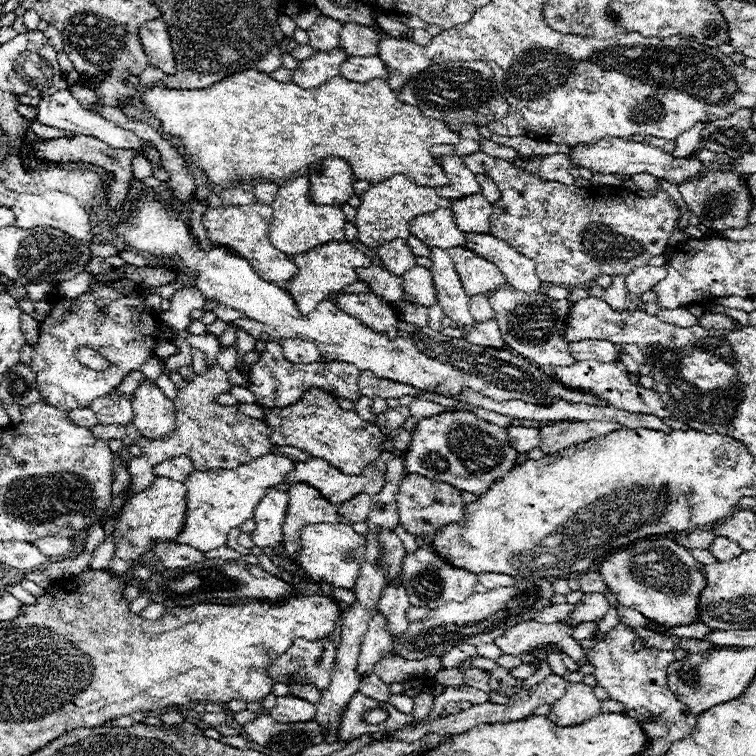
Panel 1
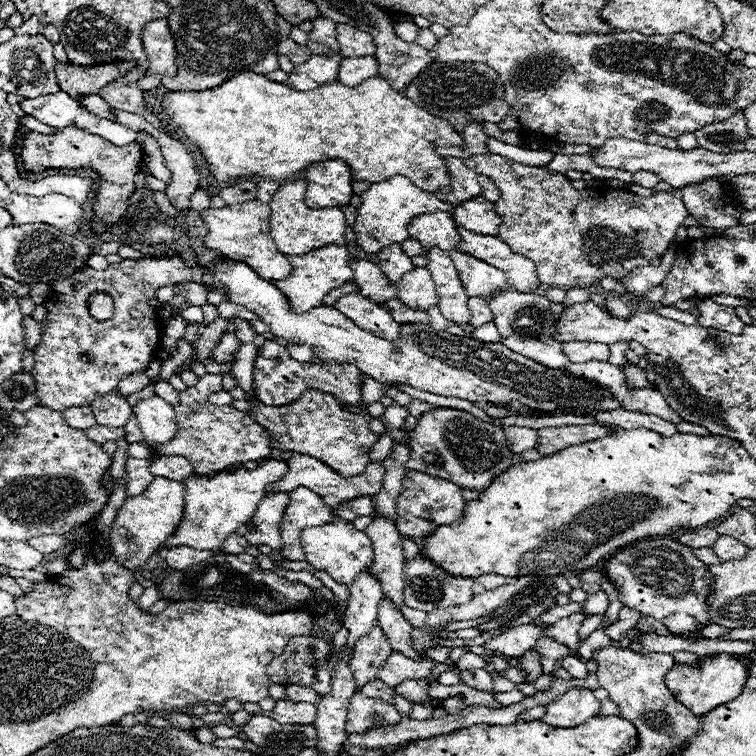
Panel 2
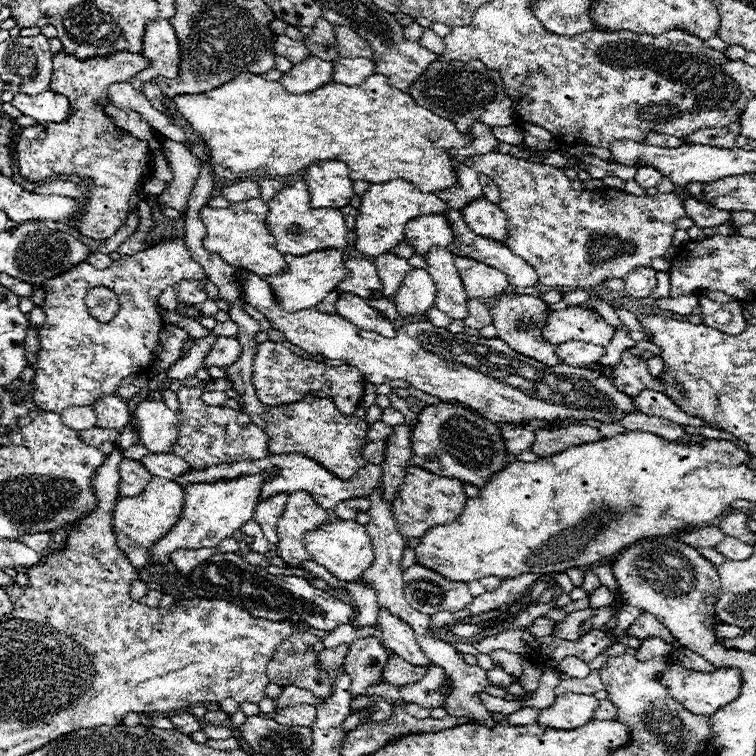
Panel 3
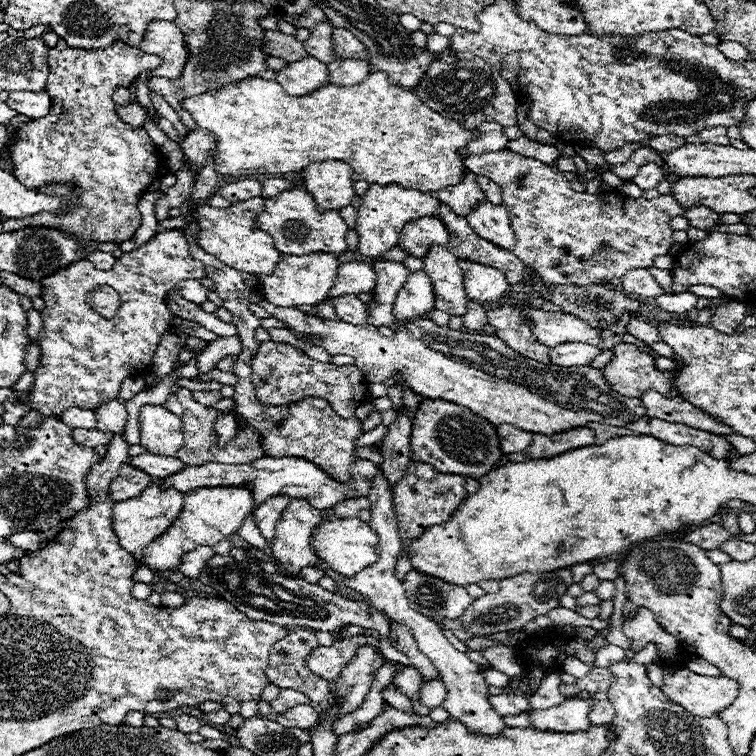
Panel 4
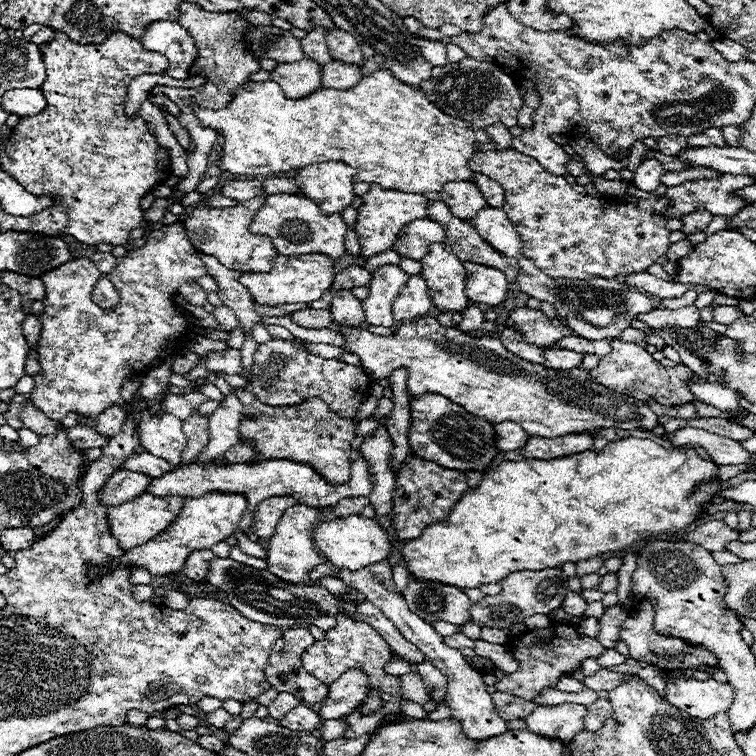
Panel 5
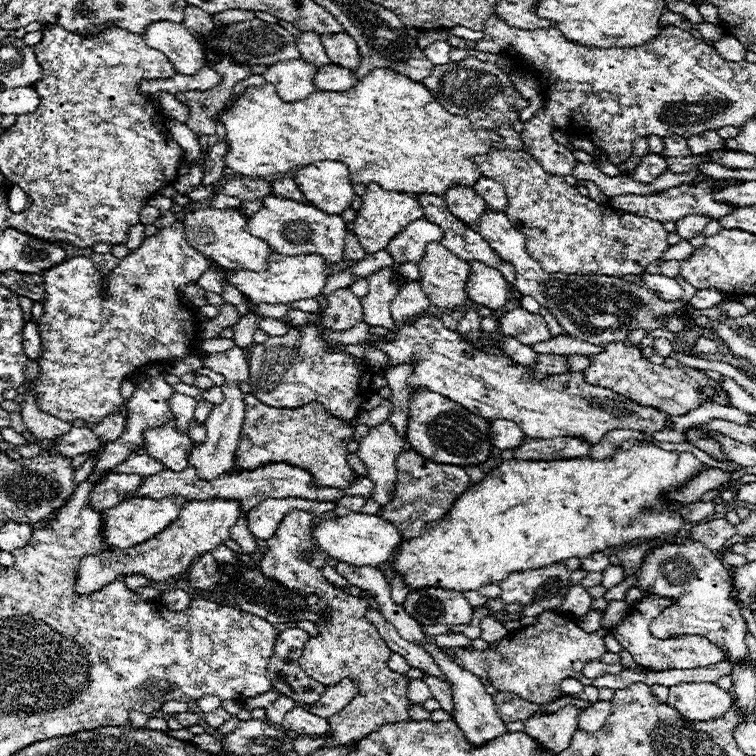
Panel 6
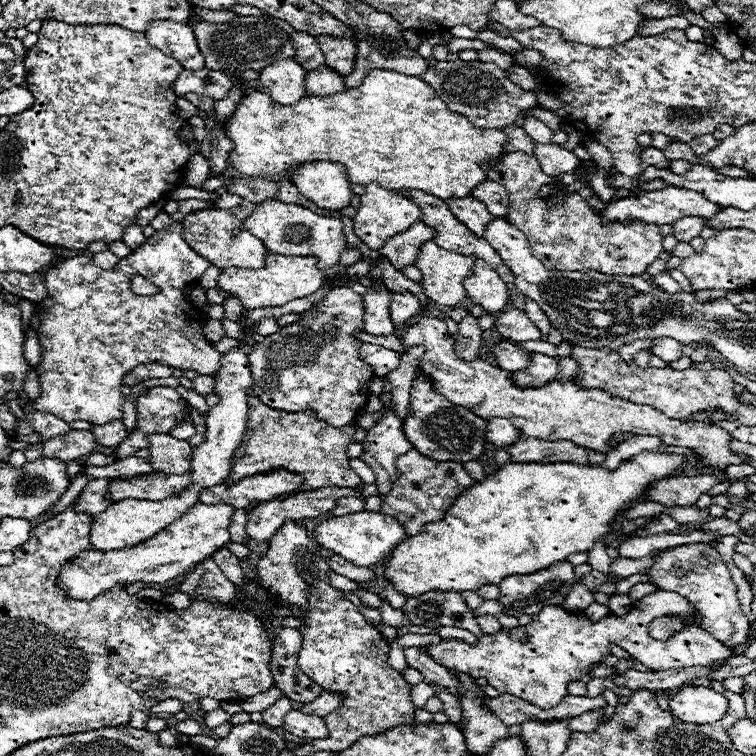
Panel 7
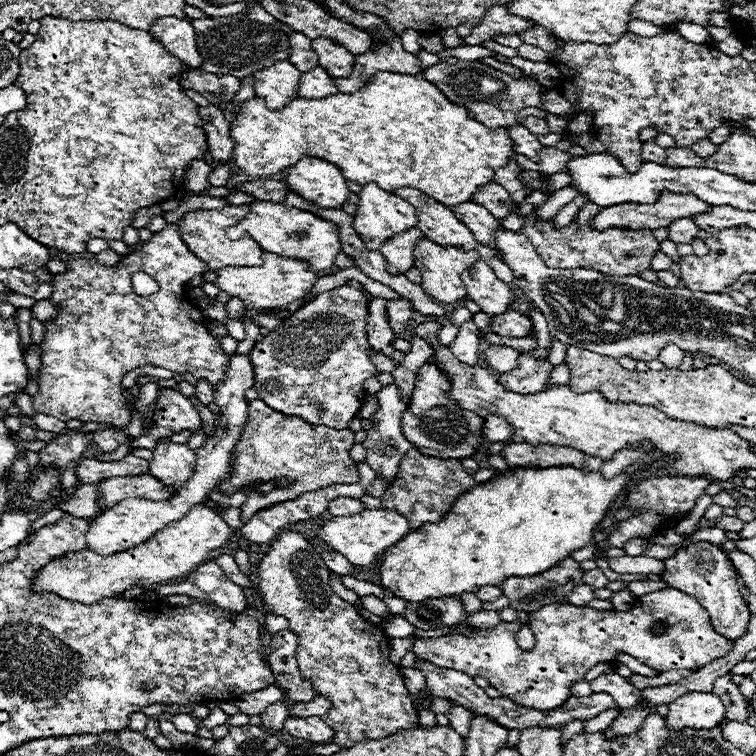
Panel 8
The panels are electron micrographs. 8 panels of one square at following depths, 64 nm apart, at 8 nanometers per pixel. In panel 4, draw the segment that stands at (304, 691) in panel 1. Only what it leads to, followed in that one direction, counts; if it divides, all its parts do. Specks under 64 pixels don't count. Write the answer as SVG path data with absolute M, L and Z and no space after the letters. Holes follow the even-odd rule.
M280 690L278 698L270 702L270 708L272 708L274 714L282 714L284 710L288 710L292 706L298 706L300 702L310 702L310 700L306 698L306 694L300 694L296 690Z

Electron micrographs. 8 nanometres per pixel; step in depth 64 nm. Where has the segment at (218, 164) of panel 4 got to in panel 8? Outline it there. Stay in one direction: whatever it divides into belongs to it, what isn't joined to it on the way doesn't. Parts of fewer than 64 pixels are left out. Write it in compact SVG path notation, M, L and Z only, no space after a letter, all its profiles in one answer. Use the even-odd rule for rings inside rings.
M378 72L354 94L338 92L320 100L294 98L276 112L270 112L264 100L252 98L242 104L236 118L236 124L230 128L230 136L236 142L234 162L250 176L276 174L308 154L336 164L342 170L344 178L354 180L362 186L374 182L388 192L400 186L410 186L418 188L430 198L436 198L436 202L444 202L444 206L450 208L464 200L470 200L476 188L492 182L492 170L498 170L504 166L504 162L508 162L508 158L514 158L516 154L508 128L488 128L470 118L464 106L452 104L432 82L424 80L422 74L408 76Z

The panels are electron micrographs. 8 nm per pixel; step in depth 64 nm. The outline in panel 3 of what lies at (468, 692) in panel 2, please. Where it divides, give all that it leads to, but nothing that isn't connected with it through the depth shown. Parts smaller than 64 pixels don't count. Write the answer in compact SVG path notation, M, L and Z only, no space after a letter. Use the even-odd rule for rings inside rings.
M482 692L482 702L486 704L488 710L498 712L498 714L514 714L514 712L522 710L522 706L524 706L520 700L504 700L504 698L490 696L486 692Z

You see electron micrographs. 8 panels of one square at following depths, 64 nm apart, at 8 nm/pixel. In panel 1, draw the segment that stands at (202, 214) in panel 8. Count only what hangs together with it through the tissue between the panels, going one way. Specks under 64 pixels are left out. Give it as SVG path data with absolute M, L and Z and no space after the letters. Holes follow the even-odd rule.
M252 202L246 206L224 206L224 208L208 208L202 216L202 224L208 230L208 240L214 246L224 246L232 250L234 254L242 256L244 260L250 262L250 266L256 270L256 274L262 280L268 282L286 282L296 276L298 268L296 264L288 258L288 254L276 250L270 242L268 228L272 222L272 208L260 202Z

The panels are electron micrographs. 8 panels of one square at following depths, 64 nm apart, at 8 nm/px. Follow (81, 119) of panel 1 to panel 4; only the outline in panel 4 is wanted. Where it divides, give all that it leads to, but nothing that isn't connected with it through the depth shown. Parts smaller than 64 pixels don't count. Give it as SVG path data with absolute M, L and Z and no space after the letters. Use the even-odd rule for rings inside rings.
M18 90L18 92L8 92L6 100L8 108L16 110L18 114L24 114L28 118L42 118L50 112L50 96L44 92L28 92L28 90Z

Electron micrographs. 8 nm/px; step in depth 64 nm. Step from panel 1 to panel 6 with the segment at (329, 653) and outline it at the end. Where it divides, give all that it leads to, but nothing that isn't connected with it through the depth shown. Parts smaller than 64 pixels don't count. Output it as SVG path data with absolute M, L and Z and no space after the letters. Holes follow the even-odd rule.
M286 628L284 632L280 632L268 664L268 678L274 690L288 694L288 698L296 698L296 702L302 704L314 704L326 688L320 682L312 680L298 664L306 642L308 632L300 628Z

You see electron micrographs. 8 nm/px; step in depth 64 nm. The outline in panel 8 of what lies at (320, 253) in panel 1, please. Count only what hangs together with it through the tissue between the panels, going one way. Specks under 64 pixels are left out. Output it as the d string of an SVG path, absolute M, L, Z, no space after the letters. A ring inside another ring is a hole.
M272 252L262 254L262 266L252 268L238 268L226 266L216 270L216 286L226 292L230 298L238 298L244 302L246 310L260 310L260 308L282 308L290 302L300 300L306 290L310 290L316 282L316 274L308 270L308 262L284 258Z

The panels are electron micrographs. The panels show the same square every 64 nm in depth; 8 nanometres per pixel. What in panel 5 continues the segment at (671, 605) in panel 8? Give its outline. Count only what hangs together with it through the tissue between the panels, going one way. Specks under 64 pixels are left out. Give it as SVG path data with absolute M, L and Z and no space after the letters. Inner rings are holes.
M640 602L638 608L634 610L634 614L628 616L620 626L618 636L628 646L630 656L634 660L652 664L652 666L656 666L660 670L688 670L688 668L698 668L702 664L708 664L708 666L718 664L718 658L700 644L690 644L690 642L686 642L682 638L670 638L670 636L656 634L652 622L654 622L654 606L650 606L650 602ZM550 620L550 624L546 628L530 630L526 634L522 634L518 640L514 640L510 644L510 652L512 652L514 660L518 662L518 670L514 674L502 672L500 668L496 668L496 664L492 660L482 658L482 656L468 658L468 664L476 666L476 670L480 670L480 674L494 674L496 690L504 690L508 694L520 694L520 698L534 700L544 688L554 688L564 674L572 674L578 666L582 666L582 662L586 658L598 658L604 652L604 648L600 646L598 638L580 636L574 626Z

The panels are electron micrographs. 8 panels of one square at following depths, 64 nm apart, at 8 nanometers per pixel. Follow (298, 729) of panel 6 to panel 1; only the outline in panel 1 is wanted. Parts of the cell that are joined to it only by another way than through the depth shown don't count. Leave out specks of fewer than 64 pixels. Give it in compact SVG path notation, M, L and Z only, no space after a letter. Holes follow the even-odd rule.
M288 694L276 700L276 706L270 710L270 716L276 718L276 722L310 722L314 718L314 712L314 704Z

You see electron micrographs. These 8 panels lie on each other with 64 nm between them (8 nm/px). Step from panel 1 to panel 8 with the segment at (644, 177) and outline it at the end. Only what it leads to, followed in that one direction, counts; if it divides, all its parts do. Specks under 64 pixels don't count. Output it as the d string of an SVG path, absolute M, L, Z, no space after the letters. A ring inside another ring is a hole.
M654 140L652 142L644 142L644 146L642 146L642 160L644 162L664 164L666 162L666 148L658 146Z

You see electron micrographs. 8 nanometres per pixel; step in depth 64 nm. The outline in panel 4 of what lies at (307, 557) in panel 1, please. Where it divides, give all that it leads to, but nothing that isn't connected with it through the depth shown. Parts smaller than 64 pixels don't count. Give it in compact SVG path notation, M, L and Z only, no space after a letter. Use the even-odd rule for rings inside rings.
M336 518L334 522L324 522L314 530L310 546L314 548L318 558L322 558L328 564L328 568L332 568L342 576L354 576L360 570L368 568L370 564L378 562L378 554L376 554L378 542L380 538L370 528L368 522L358 518Z

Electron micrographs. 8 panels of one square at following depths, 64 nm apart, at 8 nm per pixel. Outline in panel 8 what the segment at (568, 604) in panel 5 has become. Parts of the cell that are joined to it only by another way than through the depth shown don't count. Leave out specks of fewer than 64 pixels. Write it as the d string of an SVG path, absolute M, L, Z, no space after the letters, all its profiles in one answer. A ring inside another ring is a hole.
M578 584L566 598L568 604L574 604L574 606L586 606L590 600L594 598L594 590L588 586L588 584Z

